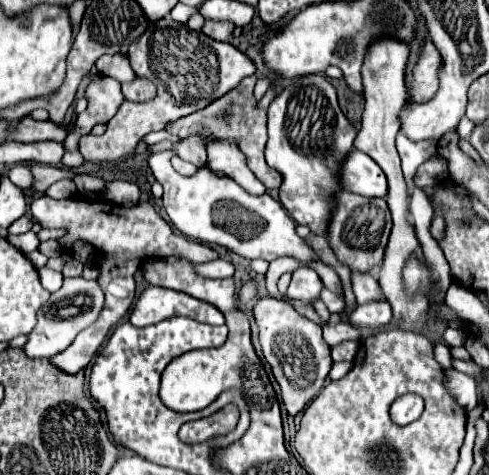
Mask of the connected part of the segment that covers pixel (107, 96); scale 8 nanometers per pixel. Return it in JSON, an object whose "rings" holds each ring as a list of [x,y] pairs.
{"rings":[[[98,74],[88,84],[86,98],[88,98],[88,108],[76,116],[74,130],[64,140],[64,146],[70,152],[76,150],[80,136],[90,134],[94,124],[106,124],[116,114],[118,106],[124,100],[124,94],[120,90],[120,84],[116,84],[114,78]]]}

